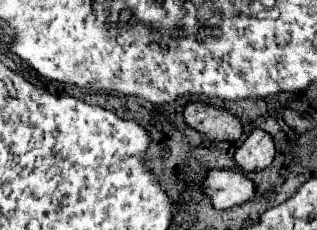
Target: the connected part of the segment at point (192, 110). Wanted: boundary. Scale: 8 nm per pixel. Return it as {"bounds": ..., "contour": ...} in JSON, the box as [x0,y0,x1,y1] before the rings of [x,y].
{"bounds":[183,101,243,143],"contour":[[[201,101],[187,103],[183,107],[183,117],[189,127],[207,135],[211,141],[231,141],[233,143],[243,133],[241,121],[235,115],[231,115],[229,111],[221,107],[207,105]]]}

